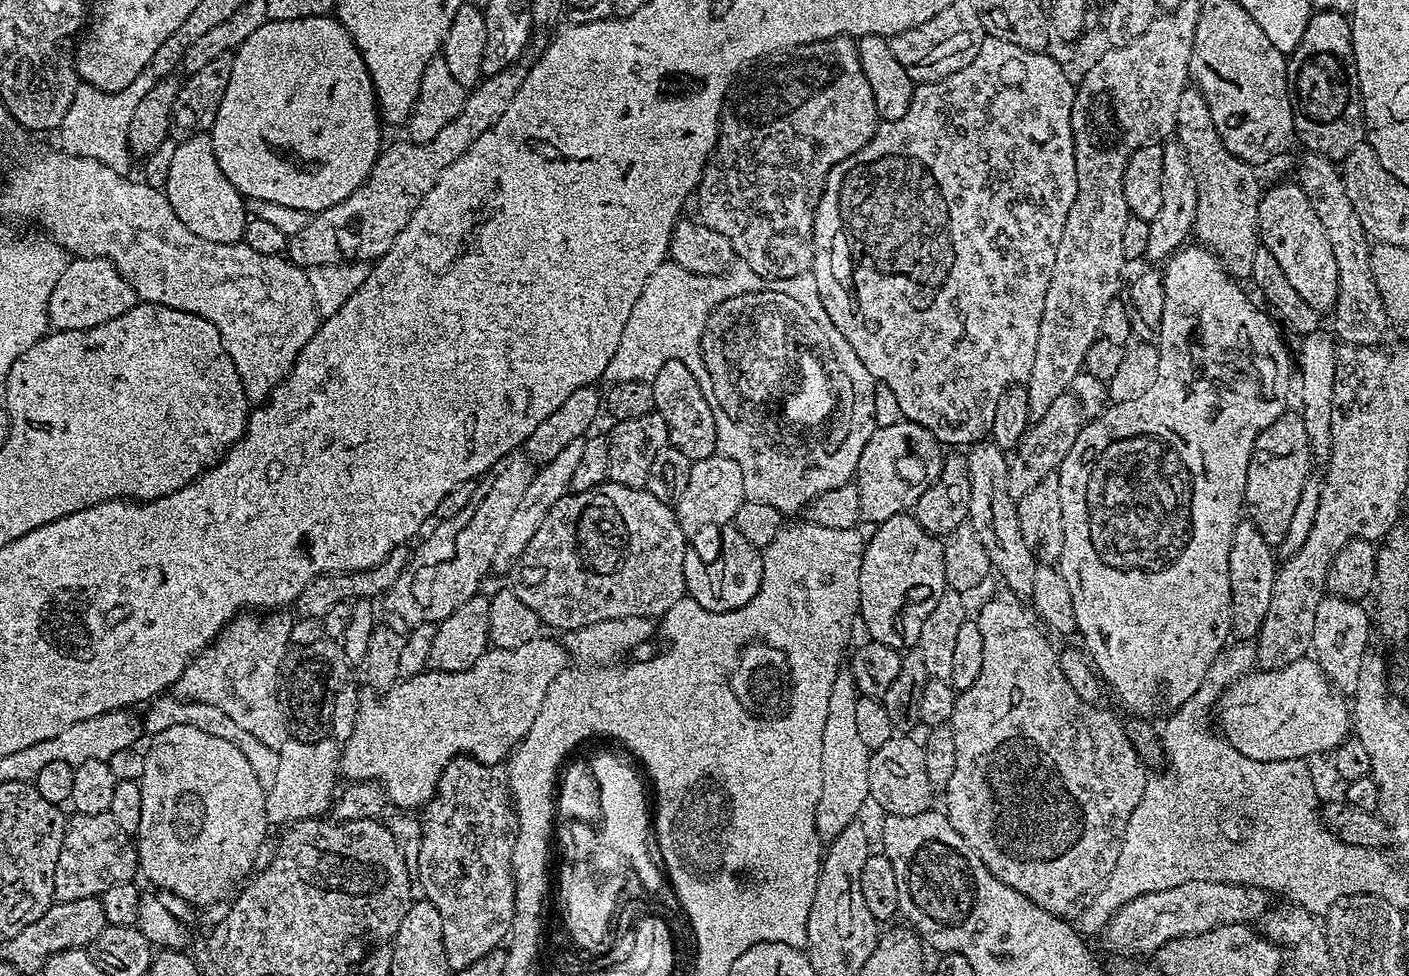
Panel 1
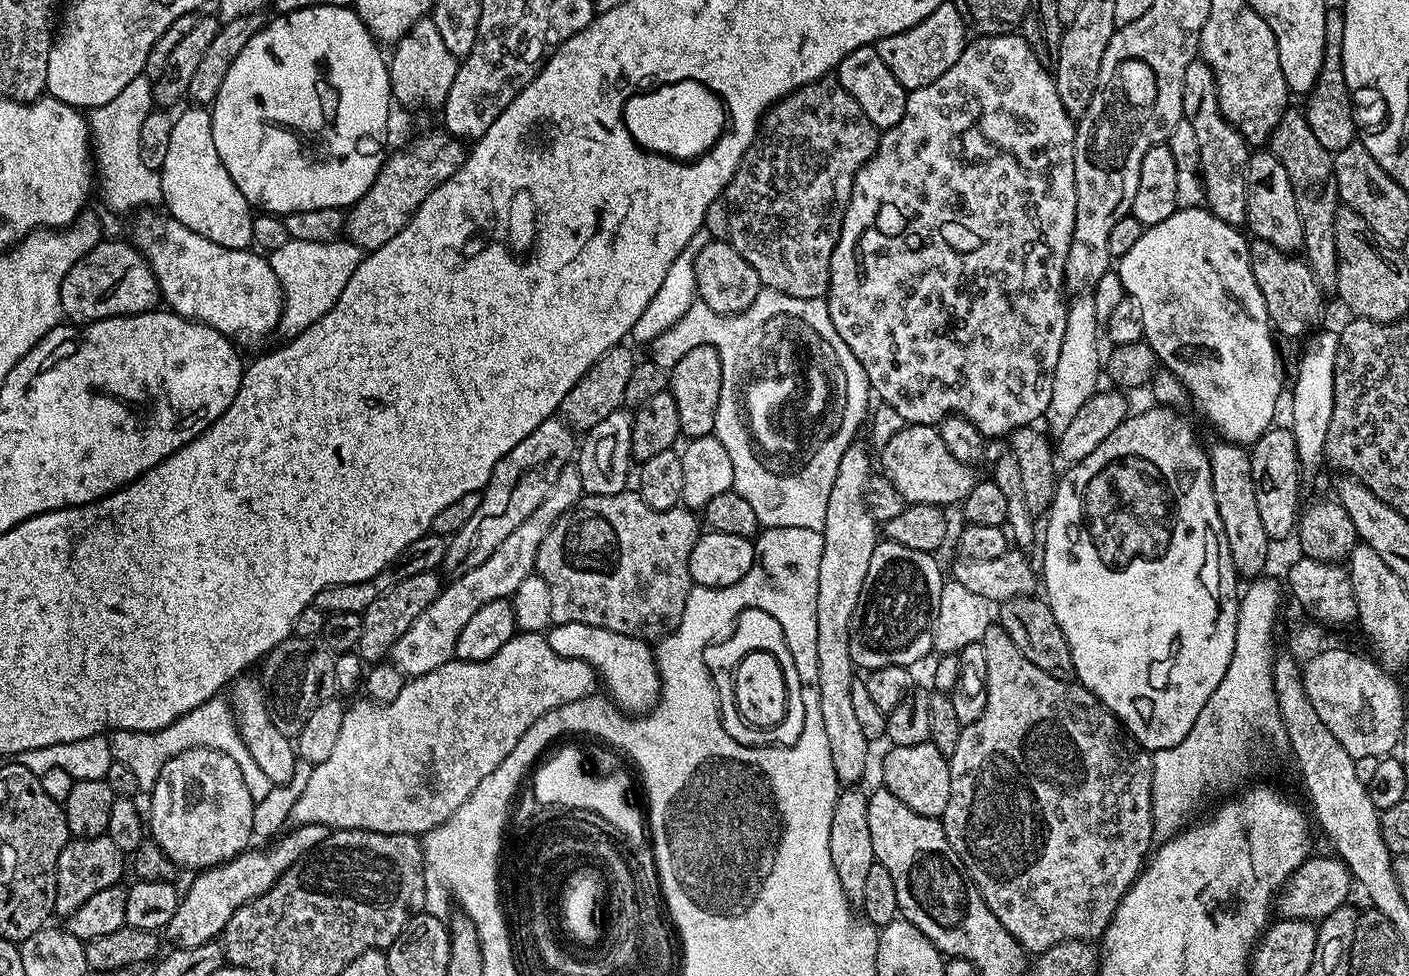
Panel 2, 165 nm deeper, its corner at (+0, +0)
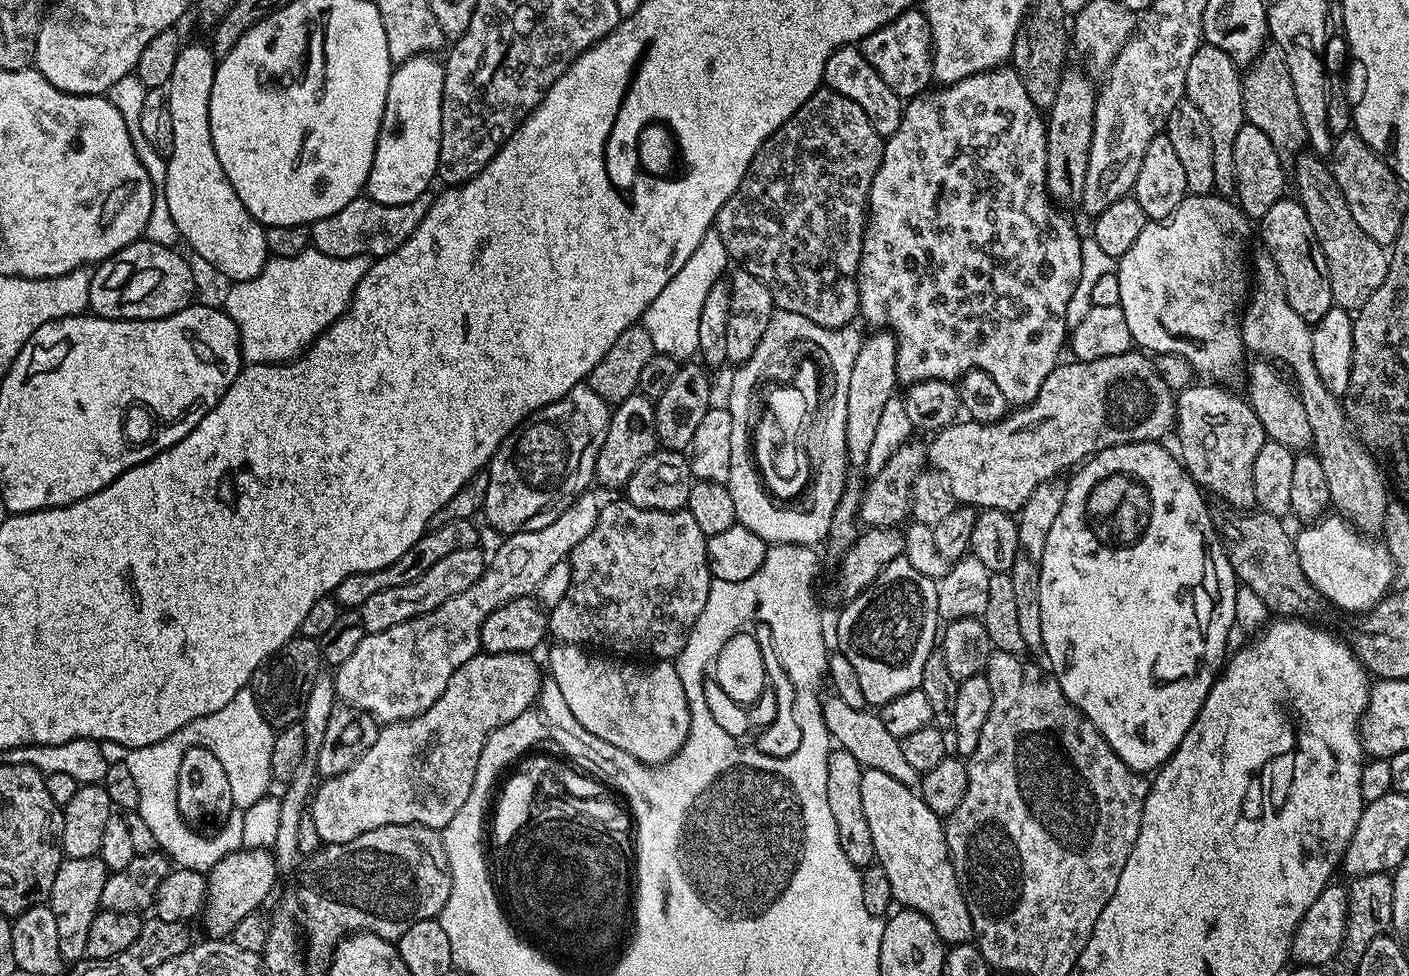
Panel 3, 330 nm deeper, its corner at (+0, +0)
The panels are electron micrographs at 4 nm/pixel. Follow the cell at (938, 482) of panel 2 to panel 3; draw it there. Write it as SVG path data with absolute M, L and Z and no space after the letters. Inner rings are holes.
M1143 351L1114 354L1114 358L1098 358L1094 362L1081 360L1071 363L1057 364L1030 403L1009 411L998 422L980 424L976 420L965 419L949 424L933 435L936 437L932 445L929 443L926 448L927 463L943 476L957 502L977 510L997 508L1003 512L1019 513L1030 494L1034 494L1042 482L1057 479L1063 468L1075 469L1110 446L1163 441L1163 436L1175 429L1176 398L1173 390L1166 386L1155 363Z

